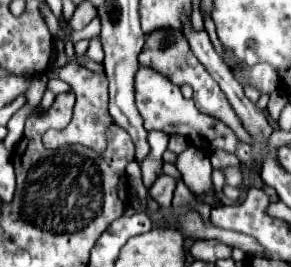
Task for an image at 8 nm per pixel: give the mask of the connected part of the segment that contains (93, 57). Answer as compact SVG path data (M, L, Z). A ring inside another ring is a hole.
M94 37L94 39L90 41L90 47L88 47L88 51L84 53L84 57L90 59L90 61L96 61L96 63L102 63L102 59L104 59L104 51L102 51L102 47L100 47L98 37Z

